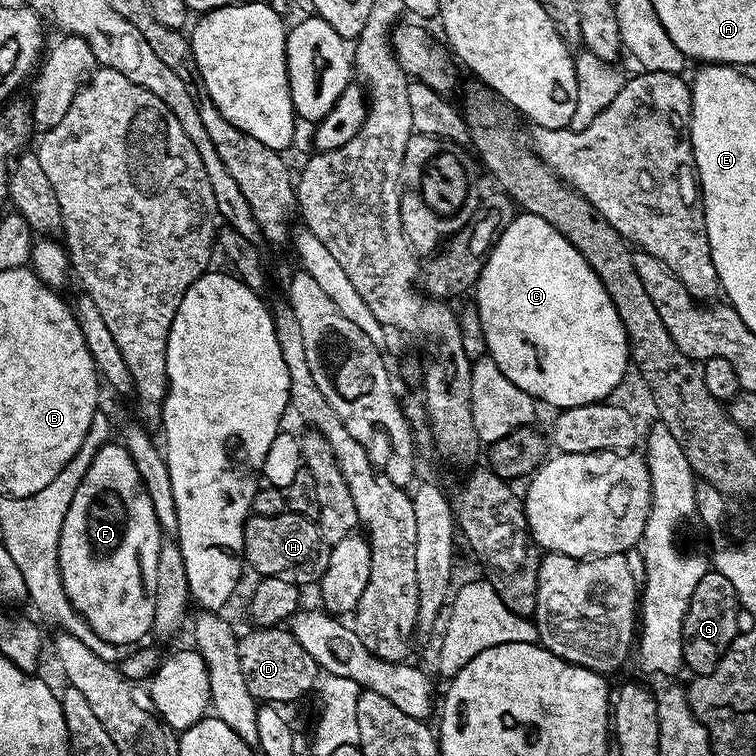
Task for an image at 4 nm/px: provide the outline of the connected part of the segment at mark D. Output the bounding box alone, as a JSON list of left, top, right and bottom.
[239,627,322,706]

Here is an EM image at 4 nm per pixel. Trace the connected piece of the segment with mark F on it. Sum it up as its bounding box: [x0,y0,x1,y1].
[58,442,161,646]

